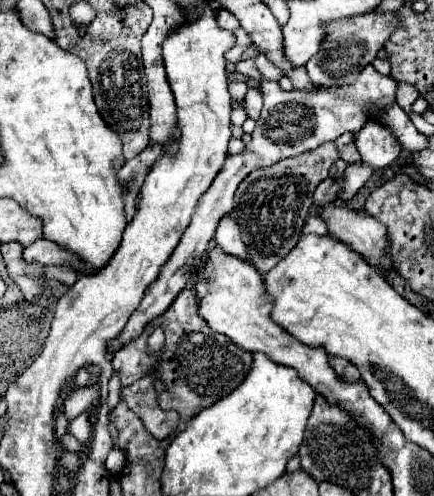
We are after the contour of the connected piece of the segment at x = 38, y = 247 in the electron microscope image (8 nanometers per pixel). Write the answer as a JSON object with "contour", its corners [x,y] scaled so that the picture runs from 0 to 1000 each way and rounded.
{"contour":[[[111,482],[78,486],[69,498],[55,502],[51,518],[65,530],[92,530],[101,538],[111,538],[111,534],[166,534],[166,530],[175,530],[175,518],[166,510],[157,510],[152,502],[138,502],[124,486],[111,486]]]}

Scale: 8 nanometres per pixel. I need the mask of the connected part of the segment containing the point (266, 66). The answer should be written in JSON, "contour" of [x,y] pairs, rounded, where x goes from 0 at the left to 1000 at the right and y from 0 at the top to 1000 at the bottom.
{"contour":[[[599,107],[585,123],[590,123],[590,135],[599,139],[599,147],[608,151],[608,159],[622,159],[622,163],[645,163],[645,159],[650,159],[650,143],[641,143],[641,139],[613,119],[613,111]]]}

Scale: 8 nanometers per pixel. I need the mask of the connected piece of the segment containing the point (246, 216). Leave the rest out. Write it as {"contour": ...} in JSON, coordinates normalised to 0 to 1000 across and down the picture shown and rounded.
{"contour":[[[747,288],[742,296],[728,296],[719,304],[700,304],[687,317],[673,321],[654,321],[650,329],[636,329],[636,337],[618,337],[618,341],[594,341],[581,345],[548,377],[544,397],[539,397],[539,438],[553,454],[558,466],[558,486],[571,502],[576,514],[576,530],[594,542],[599,554],[618,550],[659,510],[673,506],[673,498],[687,490],[691,474],[696,474],[696,454],[700,442],[710,433],[710,417],[719,417],[719,393],[728,385],[728,377],[756,357],[760,337],[783,321],[783,304],[774,300],[774,288]]]}

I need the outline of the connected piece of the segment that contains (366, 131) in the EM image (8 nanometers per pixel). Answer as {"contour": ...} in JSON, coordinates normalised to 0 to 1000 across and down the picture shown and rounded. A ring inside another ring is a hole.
{"contour":[[[843,244],[834,264],[820,268],[820,296],[834,313],[834,325],[857,341],[894,341],[922,317],[922,288],[880,256],[880,248]]]}

